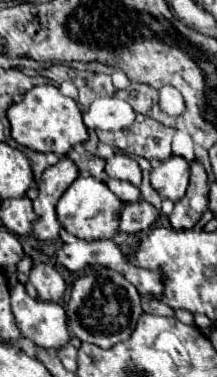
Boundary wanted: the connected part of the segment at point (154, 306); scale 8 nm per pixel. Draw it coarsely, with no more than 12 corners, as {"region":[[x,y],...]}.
{"region":[[159,299],[143,301],[143,311],[173,317],[173,309]]}

